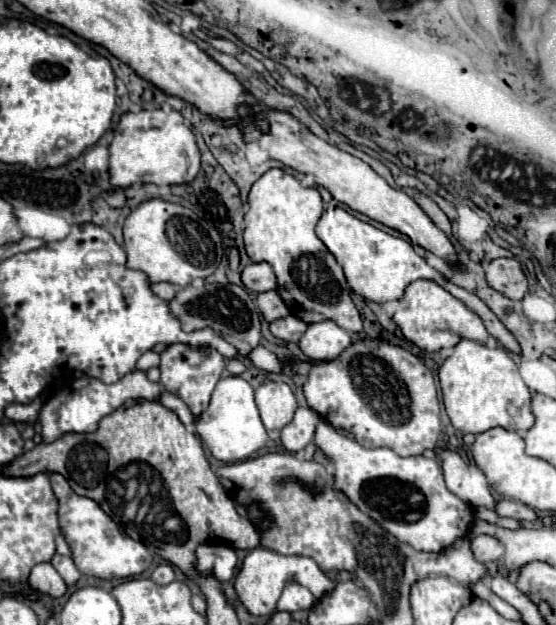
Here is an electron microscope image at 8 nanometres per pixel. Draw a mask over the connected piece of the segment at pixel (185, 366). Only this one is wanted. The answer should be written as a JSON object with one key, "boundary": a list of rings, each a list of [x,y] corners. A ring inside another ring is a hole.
{"boundary":[[[171,345],[167,351],[161,353],[161,385],[165,391],[177,395],[183,399],[193,415],[199,415],[207,409],[209,397],[225,369],[225,357],[217,353],[215,349],[205,349],[205,347],[189,347],[189,345]]]}

